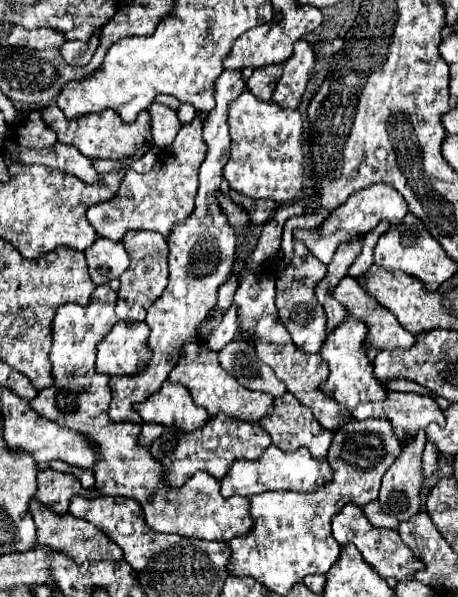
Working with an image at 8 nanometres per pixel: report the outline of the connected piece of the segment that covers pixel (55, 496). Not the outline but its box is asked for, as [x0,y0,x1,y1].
[36,468,100,514]

